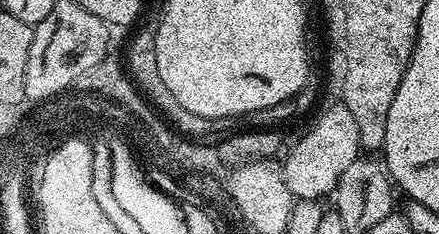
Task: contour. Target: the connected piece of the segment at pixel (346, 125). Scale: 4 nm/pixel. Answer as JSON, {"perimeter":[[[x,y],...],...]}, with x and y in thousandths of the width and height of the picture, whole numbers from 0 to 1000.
{"perimeter":[[[772,440],[756,453],[713,526],[702,573],[645,675],[642,718],[651,799],[674,850],[738,850],[765,803],[770,765],[797,697],[822,667],[820,598],[815,594],[815,538],[806,526],[806,491],[788,474],[788,457]]]}

